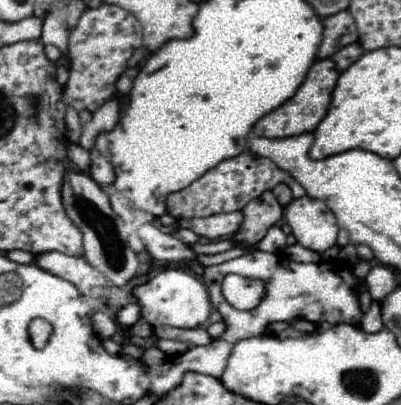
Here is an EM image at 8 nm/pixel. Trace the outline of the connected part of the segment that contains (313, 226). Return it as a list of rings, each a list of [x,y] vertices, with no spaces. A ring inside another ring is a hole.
[[[310,196],[296,198],[284,208],[284,218],[298,244],[304,248],[322,254],[336,244],[338,224],[322,200],[314,200]]]

